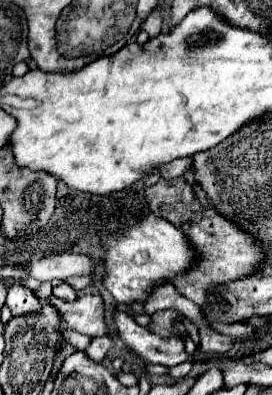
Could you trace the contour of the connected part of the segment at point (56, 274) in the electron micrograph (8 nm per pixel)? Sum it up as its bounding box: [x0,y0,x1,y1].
[28,253,94,281]

